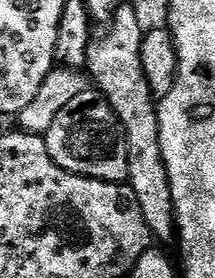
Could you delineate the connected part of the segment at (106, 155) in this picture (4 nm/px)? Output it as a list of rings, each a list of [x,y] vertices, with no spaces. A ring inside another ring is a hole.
[[[86,90],[79,98],[63,106],[62,112],[55,117],[51,130],[44,133],[45,145],[53,161],[63,170],[80,176],[90,176],[92,180],[102,180],[112,184],[124,184],[129,178],[129,150],[125,130],[115,110],[107,102],[107,98],[96,90]]]

